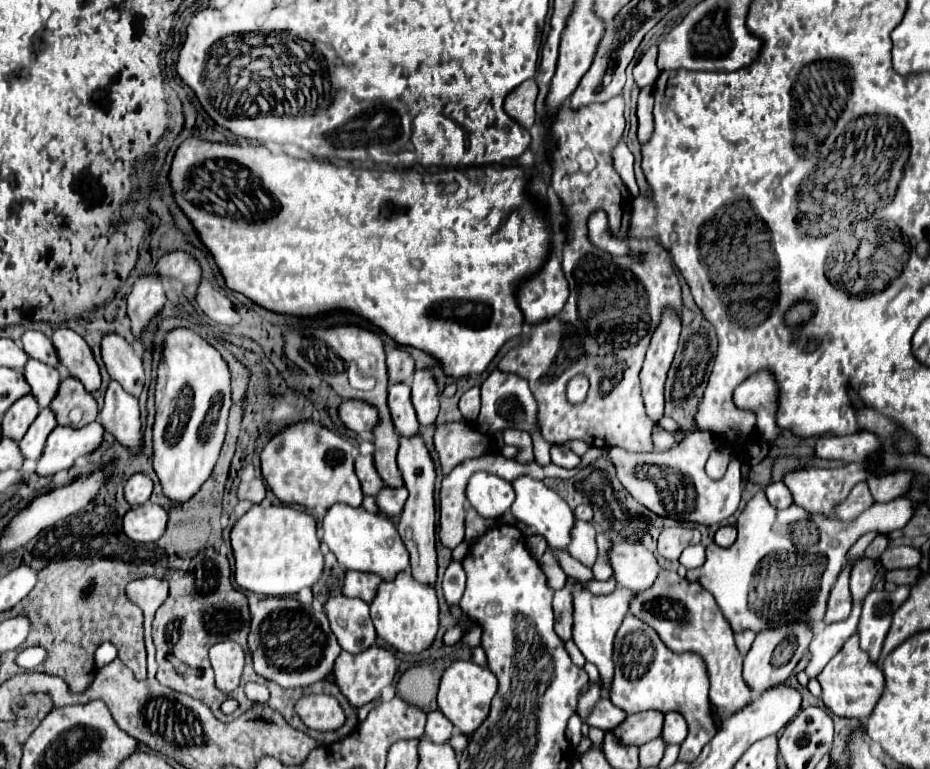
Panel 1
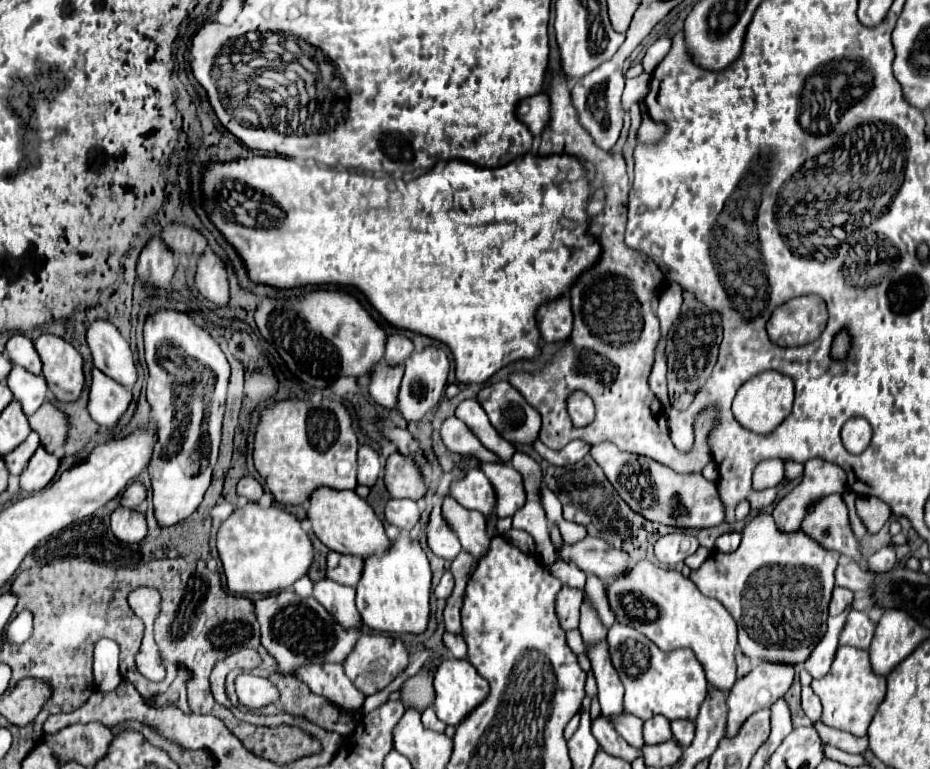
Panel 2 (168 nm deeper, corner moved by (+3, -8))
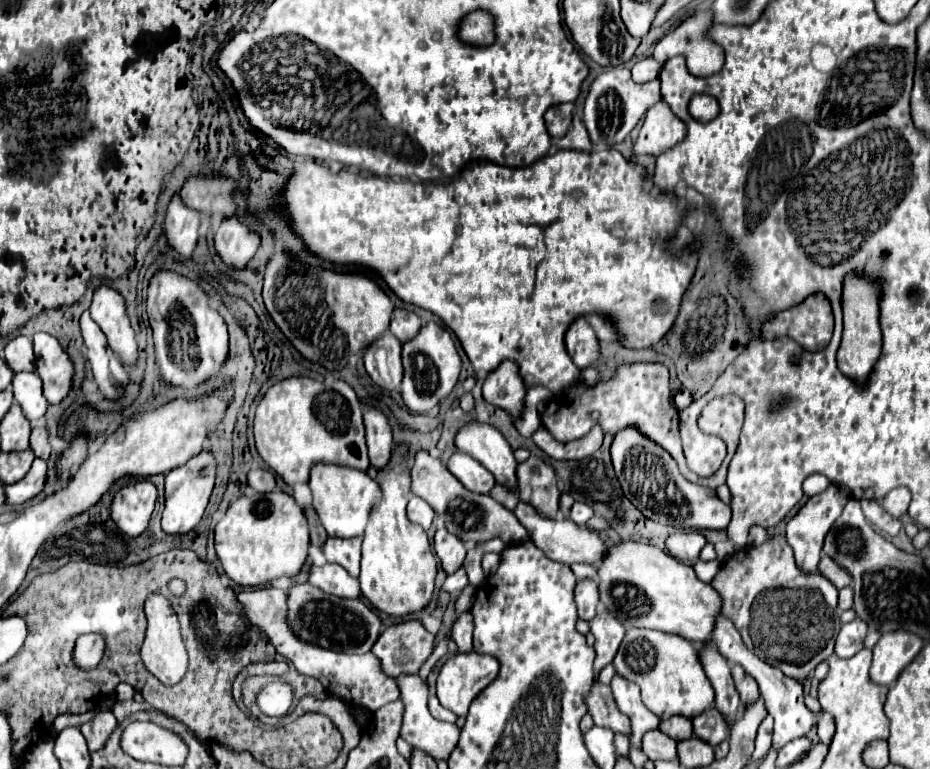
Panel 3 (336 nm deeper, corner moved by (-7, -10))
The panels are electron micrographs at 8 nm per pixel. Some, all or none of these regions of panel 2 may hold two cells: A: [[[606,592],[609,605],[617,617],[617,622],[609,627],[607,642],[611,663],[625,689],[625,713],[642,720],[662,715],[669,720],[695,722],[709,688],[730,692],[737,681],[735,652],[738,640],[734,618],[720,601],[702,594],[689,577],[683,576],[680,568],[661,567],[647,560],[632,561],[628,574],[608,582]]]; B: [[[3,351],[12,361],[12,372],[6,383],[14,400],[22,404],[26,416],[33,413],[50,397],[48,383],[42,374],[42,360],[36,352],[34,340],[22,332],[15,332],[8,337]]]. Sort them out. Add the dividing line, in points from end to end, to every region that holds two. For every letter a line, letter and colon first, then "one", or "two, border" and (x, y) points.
A: two, border (617, 622), (633, 626), (664, 651), (689, 648), (702, 665), (709, 687)
B: two, border (13, 365), (18, 364), (35, 374), (40, 374)

